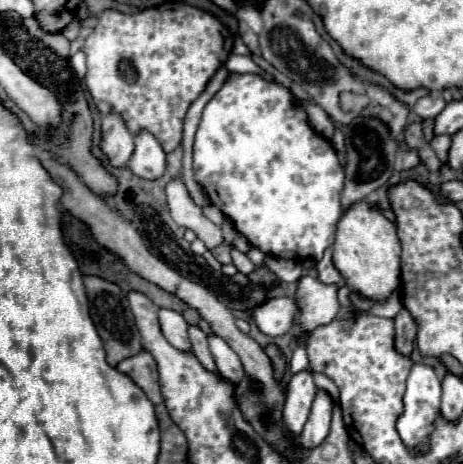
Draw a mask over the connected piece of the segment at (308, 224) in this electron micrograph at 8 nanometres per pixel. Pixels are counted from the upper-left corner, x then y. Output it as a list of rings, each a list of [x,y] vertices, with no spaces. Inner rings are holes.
[[[229,73],[223,87],[213,95],[213,99],[203,109],[201,123],[199,123],[199,129],[195,133],[195,145],[193,145],[193,173],[195,173],[195,181],[205,189],[211,203],[215,207],[219,207],[223,211],[223,215],[227,215],[233,221],[237,233],[245,235],[247,241],[253,247],[261,249],[263,253],[271,253],[271,255],[283,257],[283,259],[295,257],[295,259],[315,259],[315,261],[319,261],[323,257],[323,251],[329,245],[333,245],[333,241],[335,241],[335,227],[337,227],[337,221],[343,213],[341,203],[339,203],[339,197],[341,197],[341,191],[343,191],[343,181],[345,181],[343,169],[337,161],[333,145],[325,137],[321,137],[319,133],[313,131],[313,127],[309,123],[309,115],[303,109],[303,105],[295,99],[291,89],[287,89],[285,85],[281,85],[277,81],[267,81],[261,75],[253,75],[253,73],[245,73],[245,75]]]

